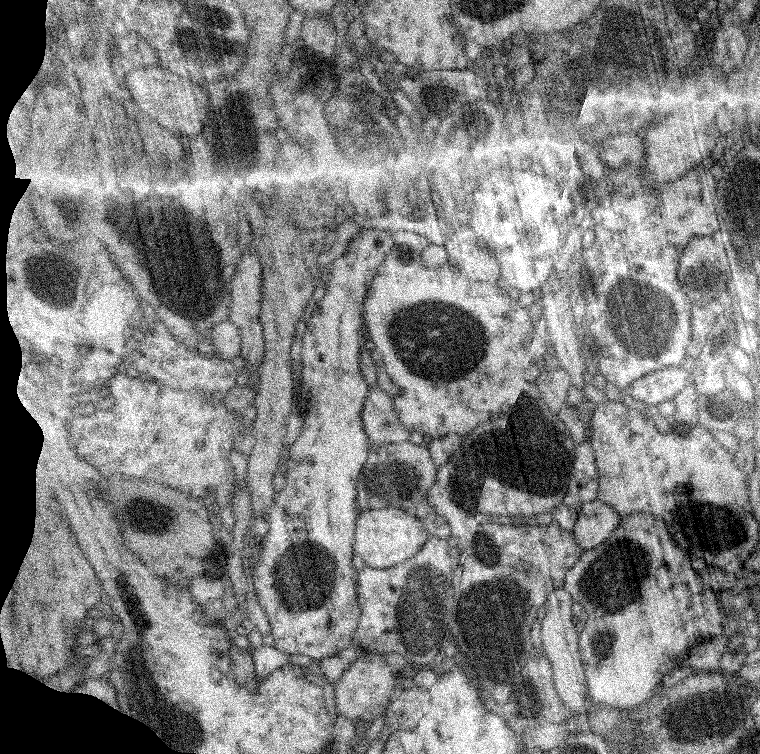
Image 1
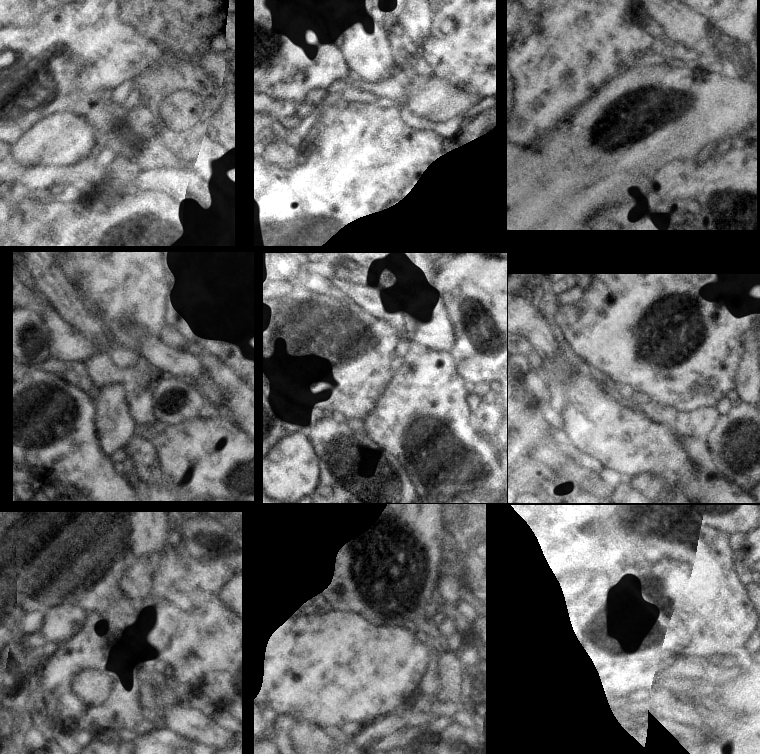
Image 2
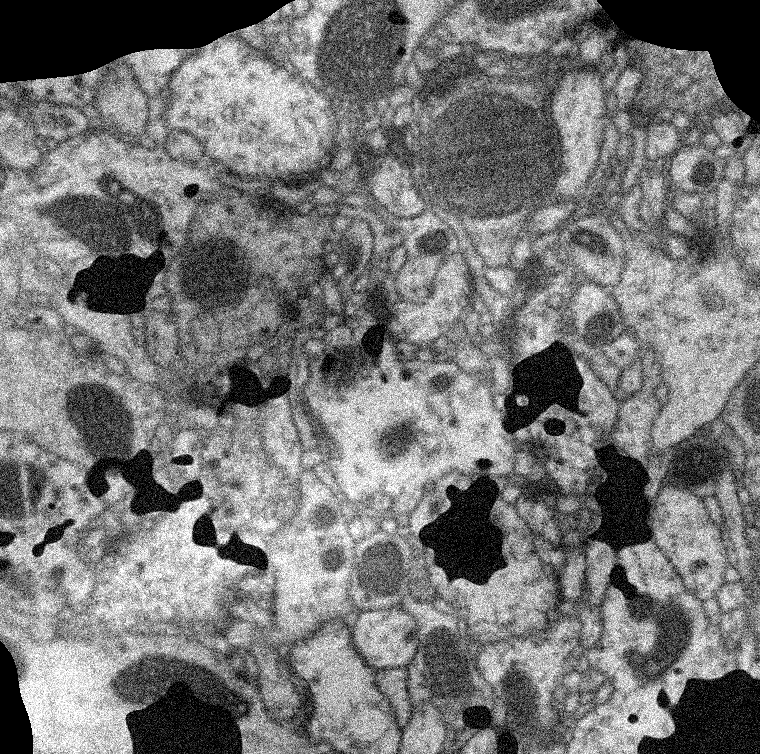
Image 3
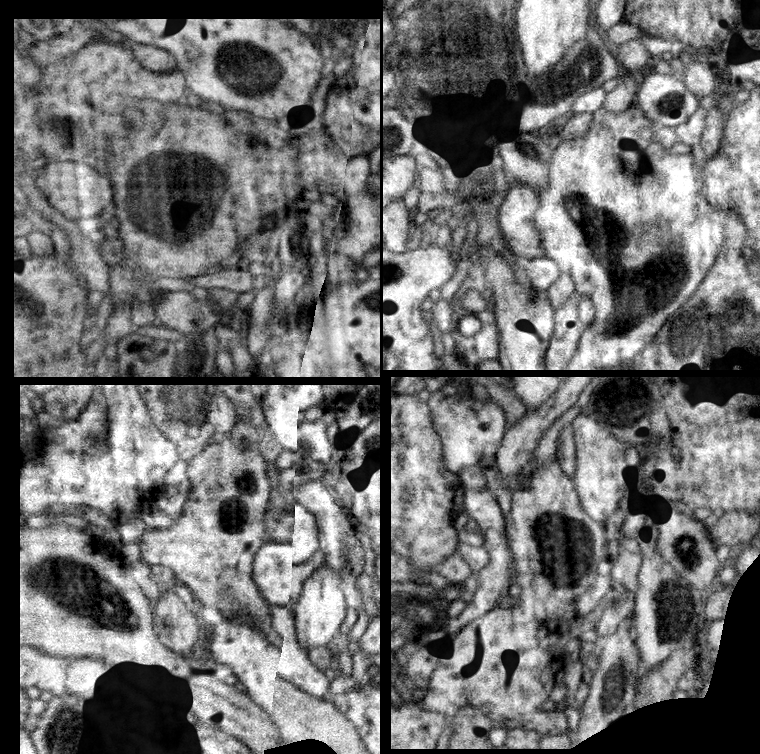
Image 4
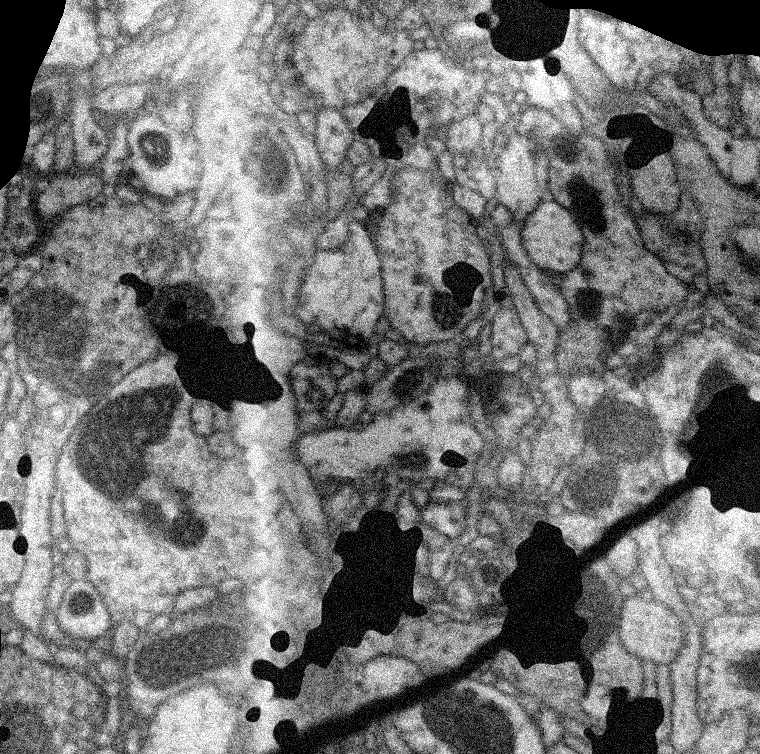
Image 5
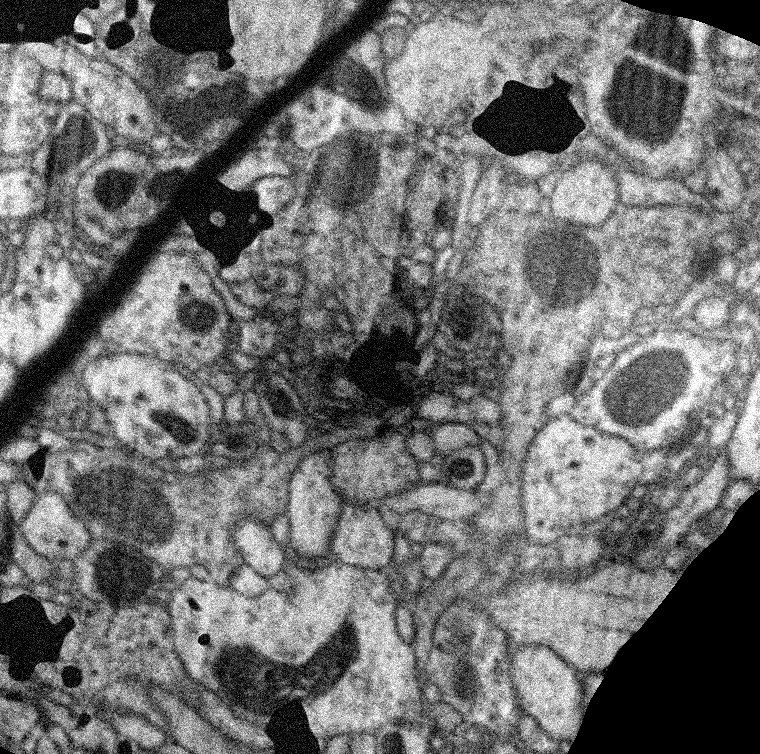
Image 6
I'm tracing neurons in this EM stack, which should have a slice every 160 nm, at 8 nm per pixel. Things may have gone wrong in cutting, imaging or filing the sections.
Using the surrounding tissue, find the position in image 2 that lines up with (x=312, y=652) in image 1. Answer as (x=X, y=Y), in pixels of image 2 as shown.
(x=320, y=87)

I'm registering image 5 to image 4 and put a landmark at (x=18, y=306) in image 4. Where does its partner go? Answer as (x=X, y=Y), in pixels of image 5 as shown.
(x=738, y=529)

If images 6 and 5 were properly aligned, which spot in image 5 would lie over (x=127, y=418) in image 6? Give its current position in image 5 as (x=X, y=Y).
(x=320, y=270)

